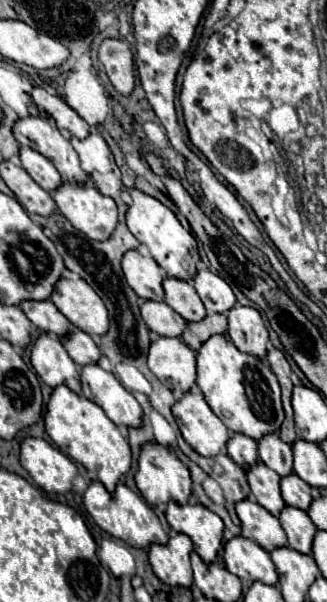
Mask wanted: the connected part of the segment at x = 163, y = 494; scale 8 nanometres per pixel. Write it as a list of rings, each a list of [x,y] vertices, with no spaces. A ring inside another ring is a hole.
[[[158,442],[144,444],[140,458],[138,458],[138,472],[136,472],[136,486],[144,500],[152,506],[168,504],[170,500],[176,504],[186,504],[190,498],[190,472],[188,468],[174,456],[172,450],[160,446]]]

